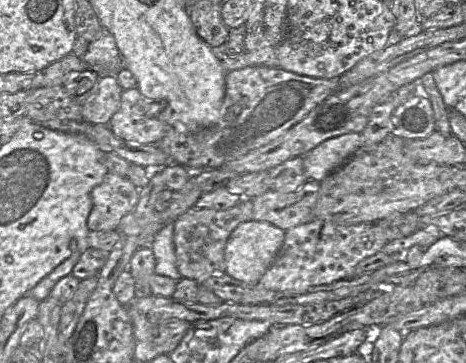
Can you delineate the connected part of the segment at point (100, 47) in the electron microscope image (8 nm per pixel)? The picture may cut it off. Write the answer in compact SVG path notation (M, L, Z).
M104 28L100 37L89 43L81 59L89 65L89 70L95 71L100 76L116 75L124 68L124 61L114 37Z

